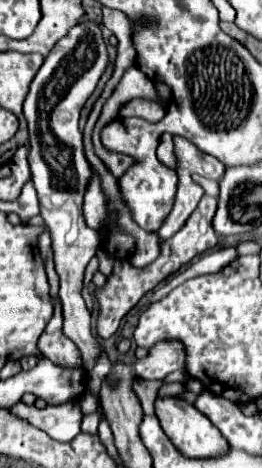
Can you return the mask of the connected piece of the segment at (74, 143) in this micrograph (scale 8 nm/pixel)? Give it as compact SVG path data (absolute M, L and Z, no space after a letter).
M92 19L80 21L44 59L40 71L32 79L24 101L24 117L30 131L30 171L32 183L38 191L40 215L52 237L54 267L60 277L60 299L64 311L64 335L76 343L82 361L98 361L102 347L92 333L92 317L82 297L84 271L100 245L100 233L90 229L84 221L84 195L92 179L92 169L84 157L82 133L78 129L80 109L98 85L100 75L108 65L108 51L102 39L100 25Z

